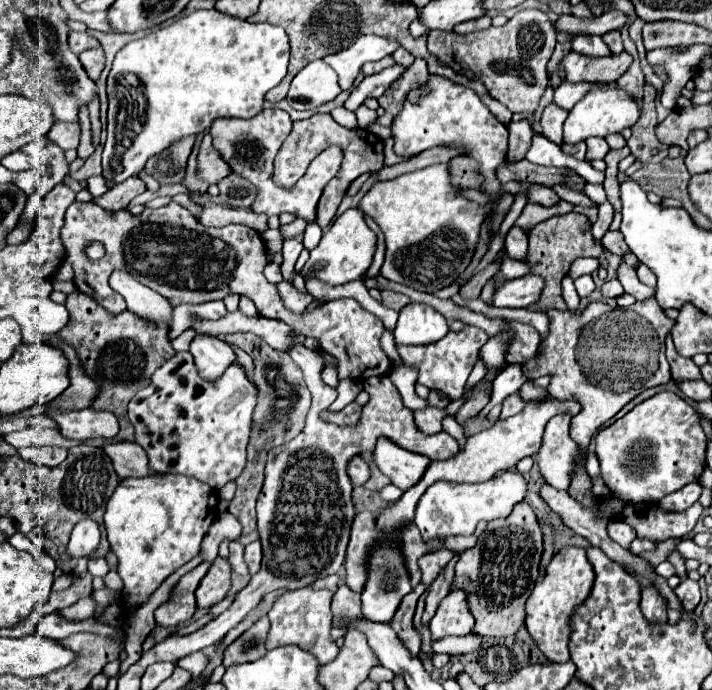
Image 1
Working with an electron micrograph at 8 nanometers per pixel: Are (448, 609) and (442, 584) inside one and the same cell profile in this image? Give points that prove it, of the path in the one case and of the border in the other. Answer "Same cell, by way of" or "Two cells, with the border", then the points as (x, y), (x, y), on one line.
Two cells, with the border (428, 626), (432, 617), (436, 614), (441, 600), (449, 594), (452, 587)

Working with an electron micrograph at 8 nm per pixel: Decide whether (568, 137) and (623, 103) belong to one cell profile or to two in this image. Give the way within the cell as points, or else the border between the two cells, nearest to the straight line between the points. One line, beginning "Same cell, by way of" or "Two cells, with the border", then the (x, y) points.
Same cell, by way of (570, 135)

